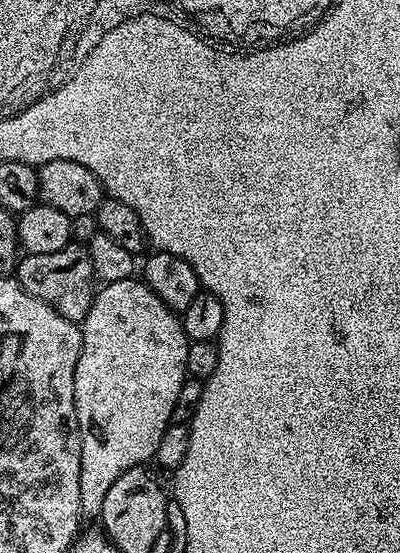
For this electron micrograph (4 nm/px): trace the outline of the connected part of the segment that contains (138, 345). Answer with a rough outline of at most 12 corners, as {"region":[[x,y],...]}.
{"region":[[107,282],[74,371],[78,491],[147,466],[188,377],[183,320]]}

